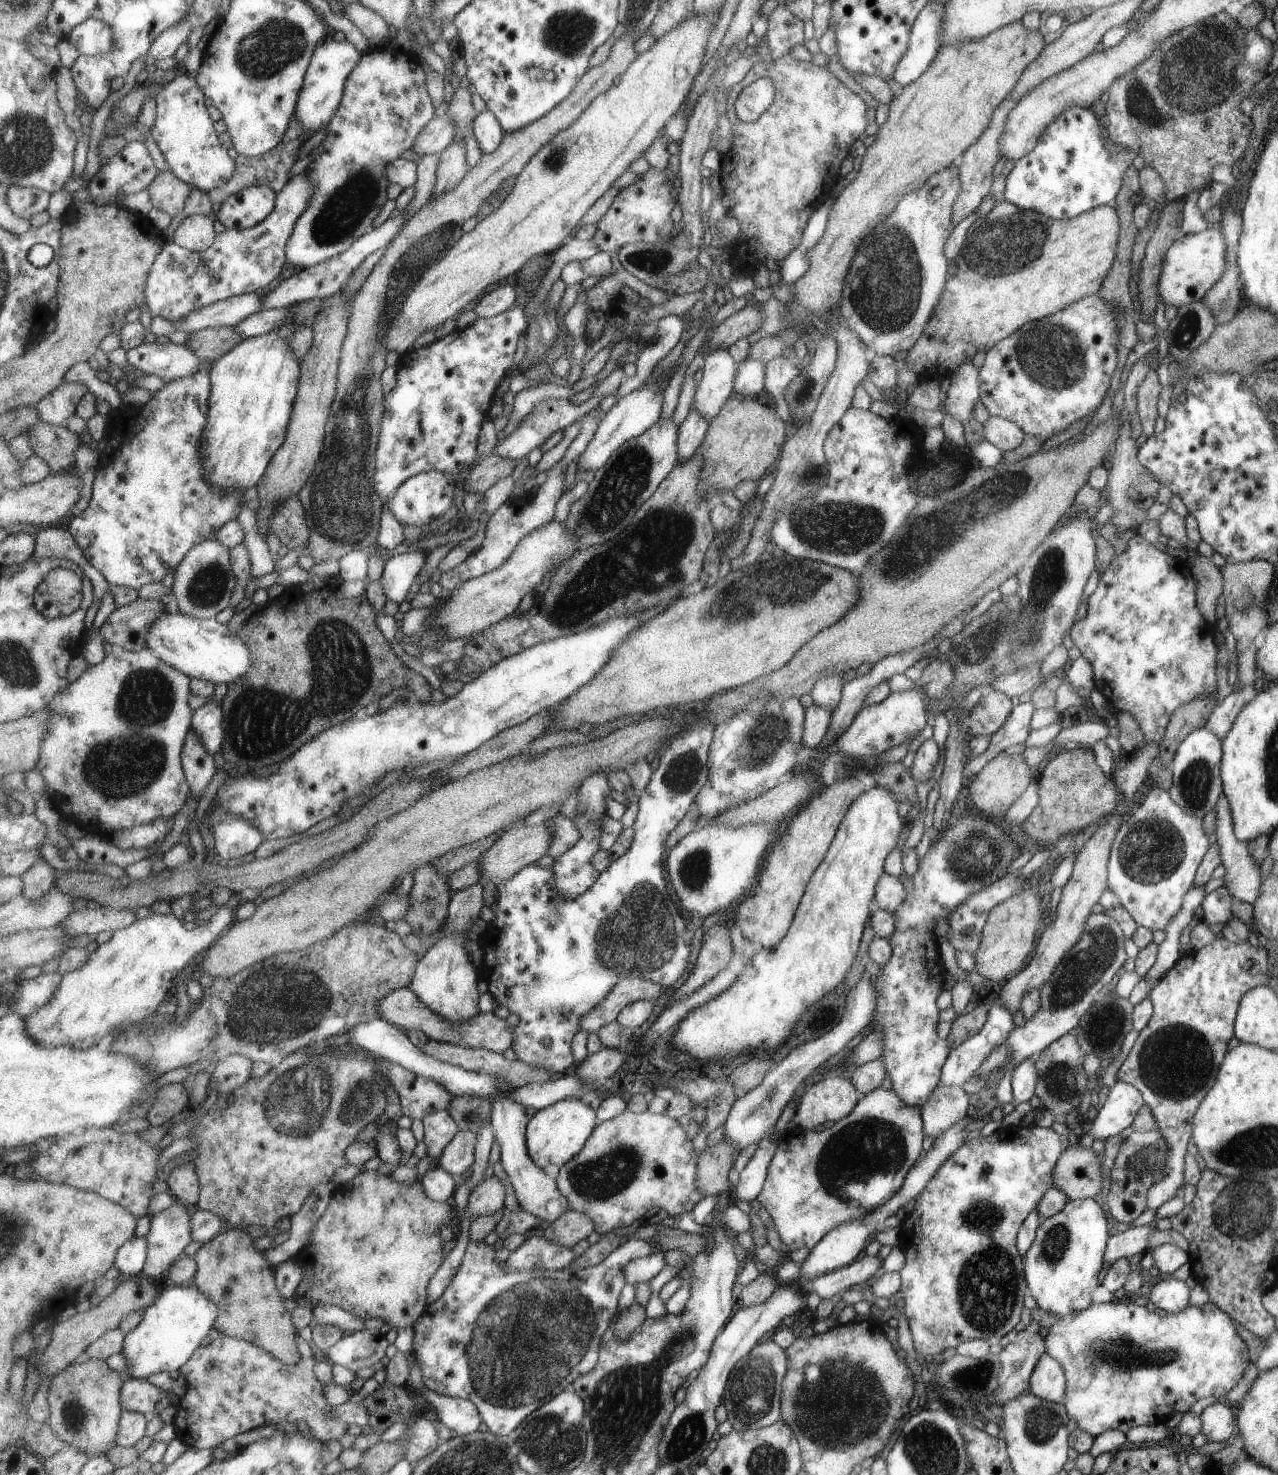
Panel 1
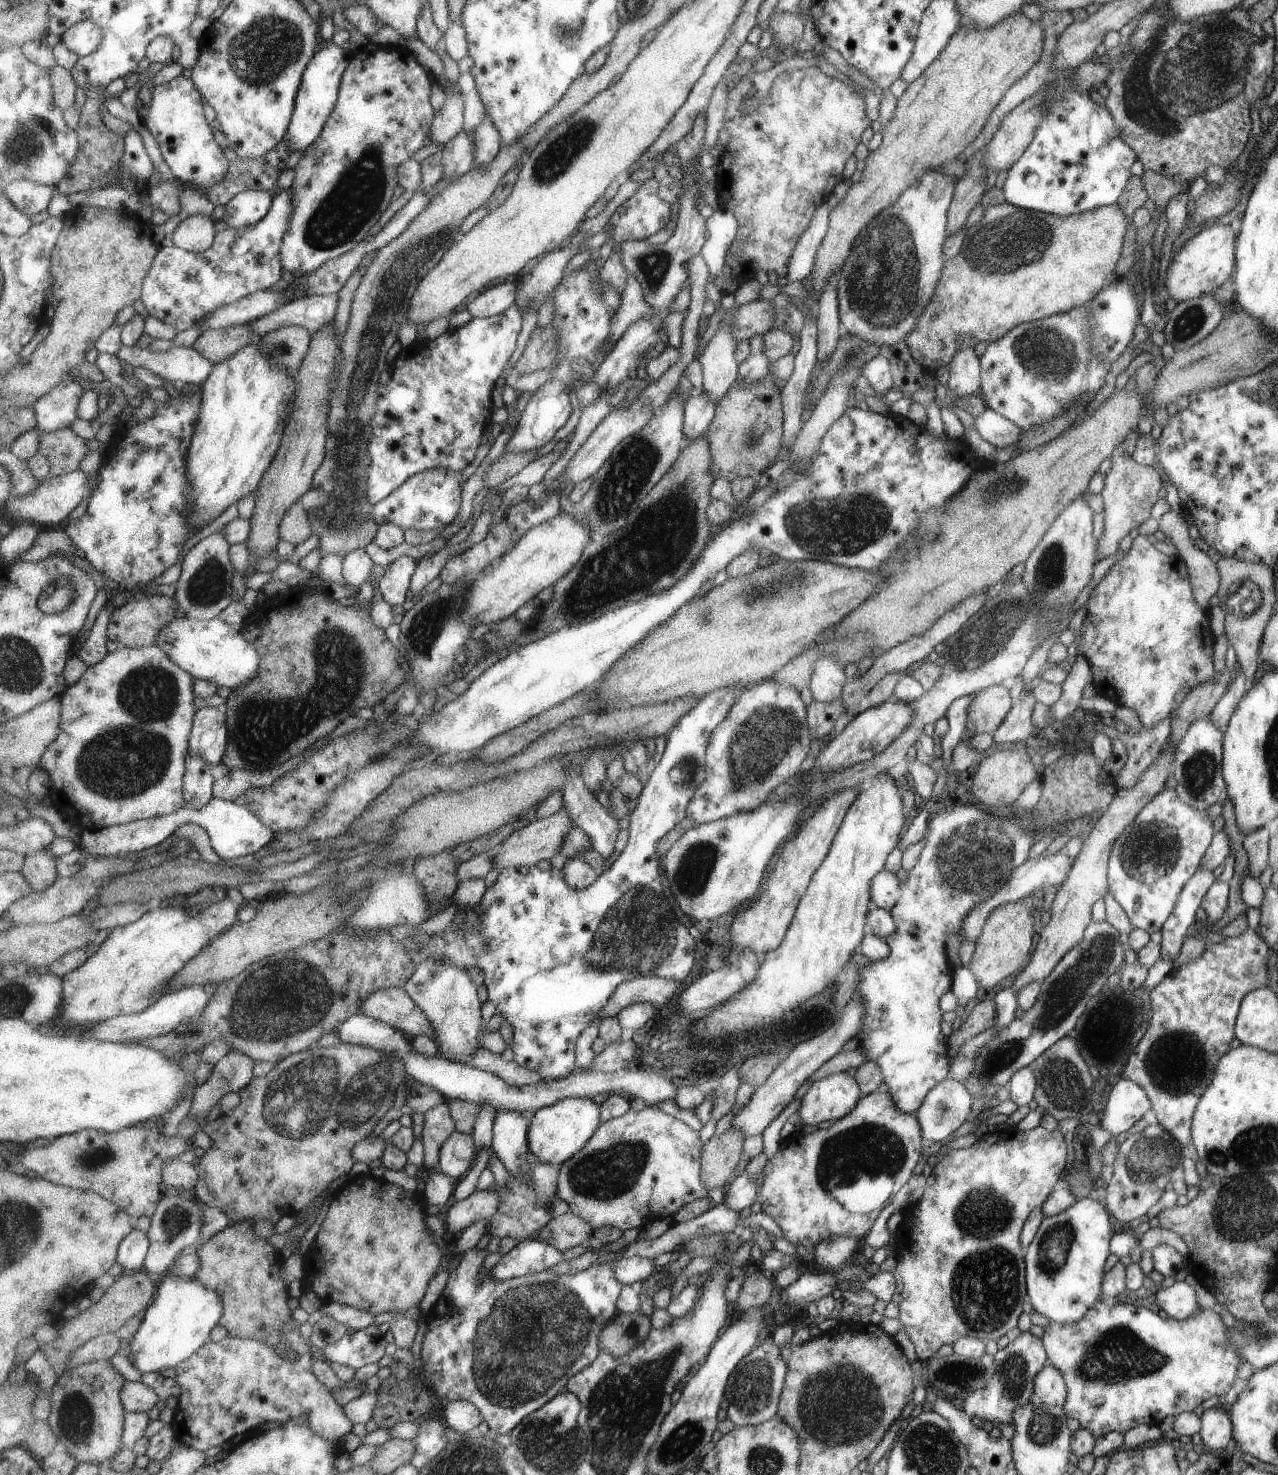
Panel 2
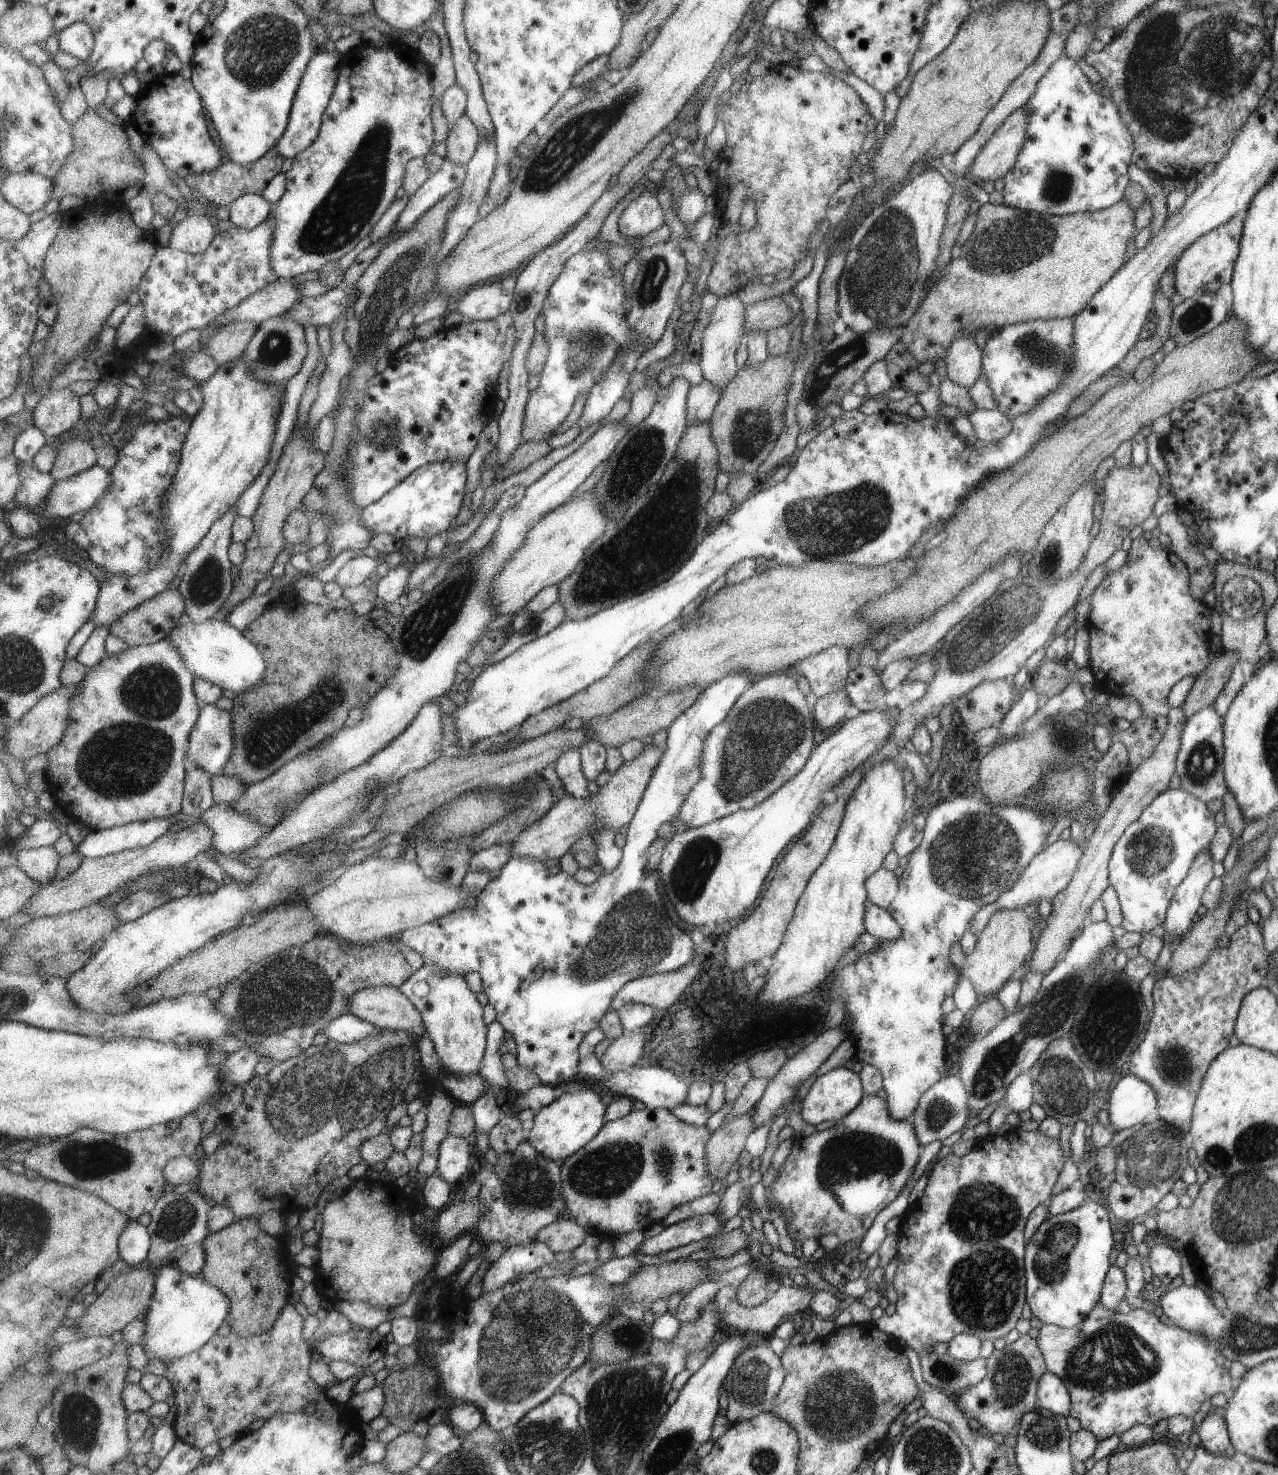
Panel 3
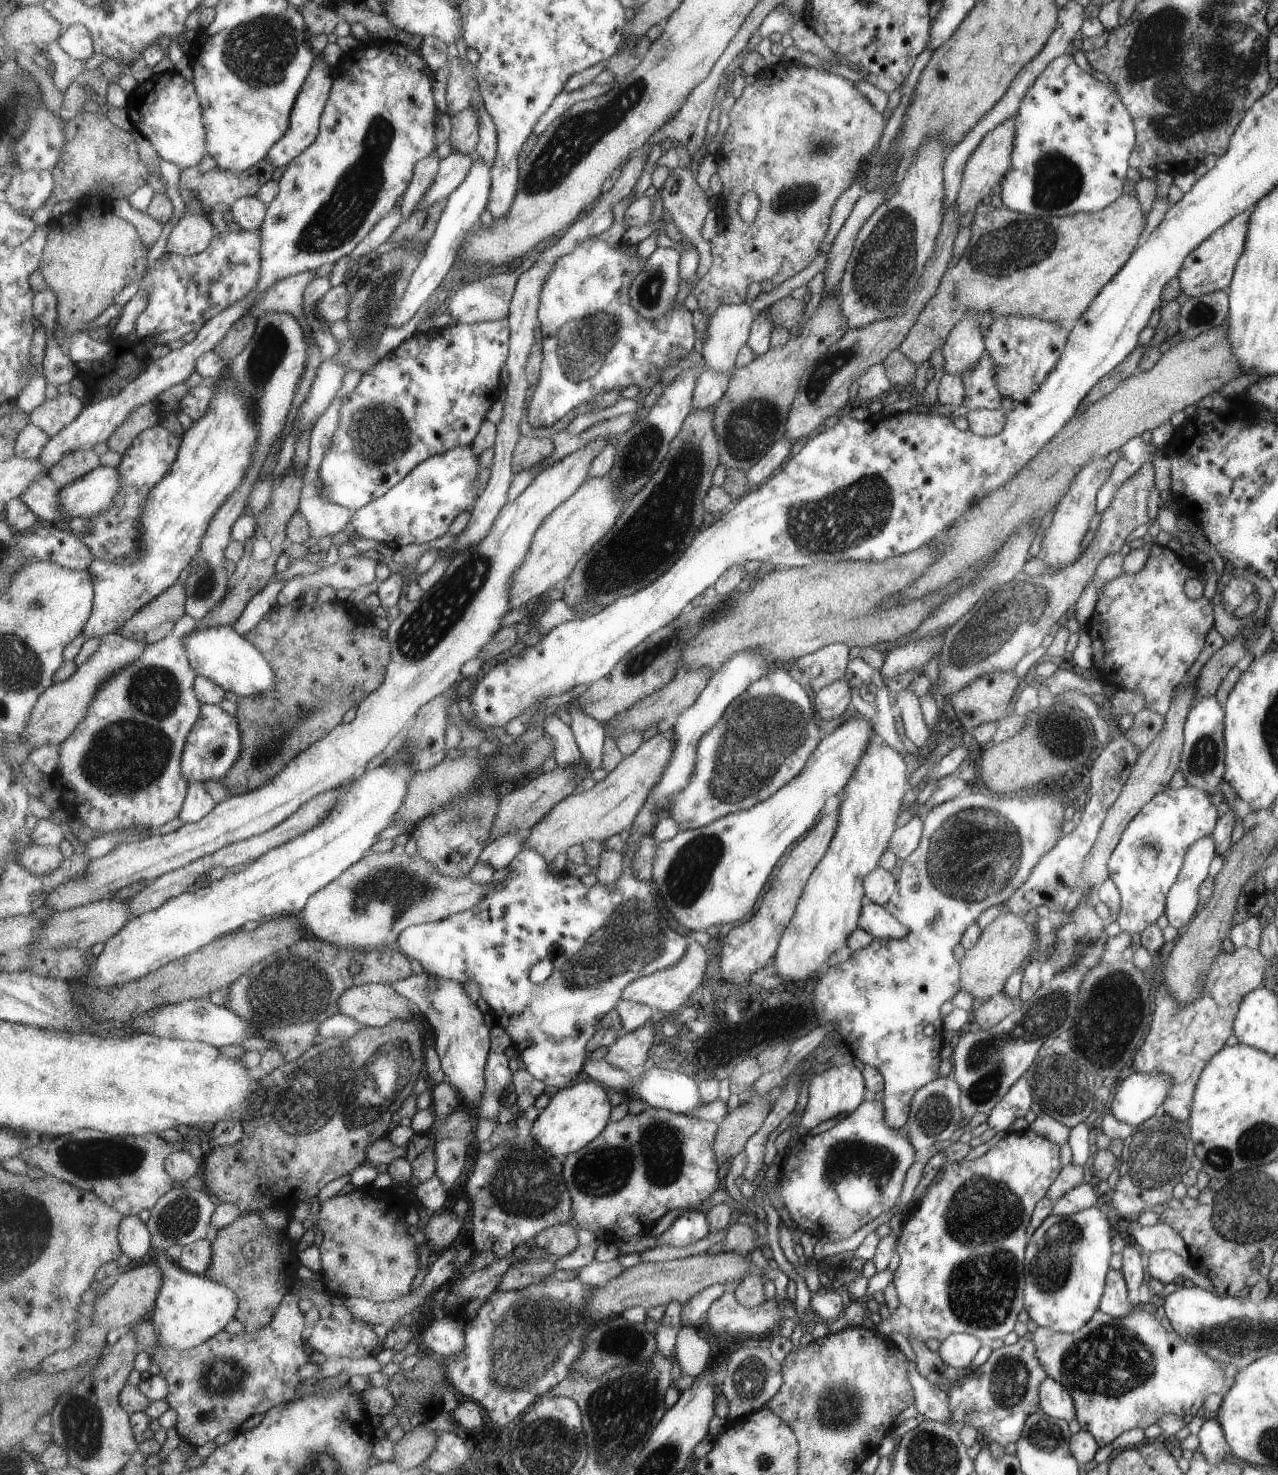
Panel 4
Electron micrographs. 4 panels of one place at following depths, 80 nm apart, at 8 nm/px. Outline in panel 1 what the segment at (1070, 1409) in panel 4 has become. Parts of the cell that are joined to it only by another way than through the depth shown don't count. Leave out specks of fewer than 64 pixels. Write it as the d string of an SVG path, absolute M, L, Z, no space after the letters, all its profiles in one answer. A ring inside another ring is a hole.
M1041 1354L1029 1380L1029 1393L1057 1405L1064 1399L1064 1387L1064 1373L1057 1360L1053 1360L1049 1354Z

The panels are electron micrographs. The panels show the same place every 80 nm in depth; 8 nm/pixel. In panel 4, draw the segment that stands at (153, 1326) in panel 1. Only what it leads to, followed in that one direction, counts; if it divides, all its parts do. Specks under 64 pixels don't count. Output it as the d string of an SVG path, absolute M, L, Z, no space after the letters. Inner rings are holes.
M165 1251L159 1254L158 1261L157 1264L165 1270L165 1282L149 1319L159 1332L160 1346L191 1350L213 1339L231 1320L236 1319L241 1300L228 1285L185 1271L168 1258Z

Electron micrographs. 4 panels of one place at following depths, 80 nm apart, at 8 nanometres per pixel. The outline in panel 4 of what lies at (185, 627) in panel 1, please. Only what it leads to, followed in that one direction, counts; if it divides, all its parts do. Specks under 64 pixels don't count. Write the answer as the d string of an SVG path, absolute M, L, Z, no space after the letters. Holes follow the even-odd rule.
M232 626L196 630L185 640L185 646L188 646L189 659L198 675L217 682L226 692L234 693L239 698L269 690L279 678L268 658Z

